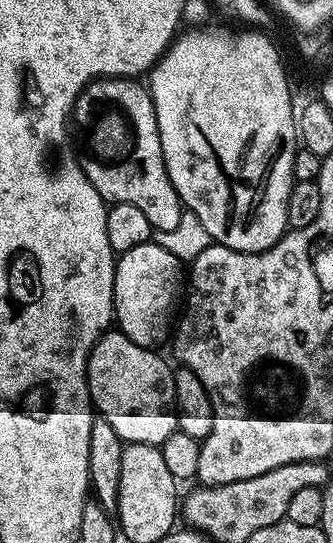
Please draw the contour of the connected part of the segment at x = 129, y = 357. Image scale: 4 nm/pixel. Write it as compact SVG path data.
M108 329L95 342L87 362L87 384L94 410L105 422L113 425L124 444L140 443L159 447L178 428L175 416L175 371L159 356L158 350L137 345L119 329Z

